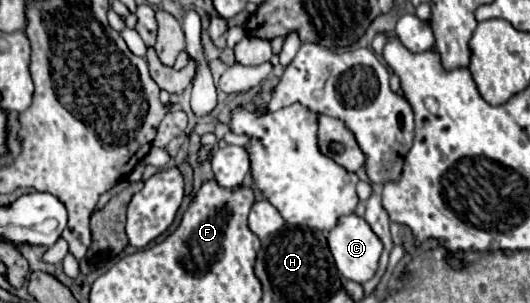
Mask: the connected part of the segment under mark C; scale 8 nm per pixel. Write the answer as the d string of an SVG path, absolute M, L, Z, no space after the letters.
M349 214L349 216L341 216L339 218L339 224L329 232L327 236L327 242L329 242L329 250L333 254L333 260L335 260L335 266L337 270L347 278L347 280L353 280L353 282L367 282L371 280L371 276L375 276L375 268L377 268L377 262L379 262L379 254L383 250L383 244L381 240L371 232L369 224L359 218L357 214Z

